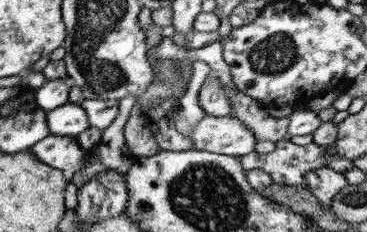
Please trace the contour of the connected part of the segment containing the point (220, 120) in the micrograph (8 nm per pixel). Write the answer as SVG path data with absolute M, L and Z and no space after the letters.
M205 115L191 133L194 149L229 156L243 156L255 150L257 139L251 129L234 115Z

